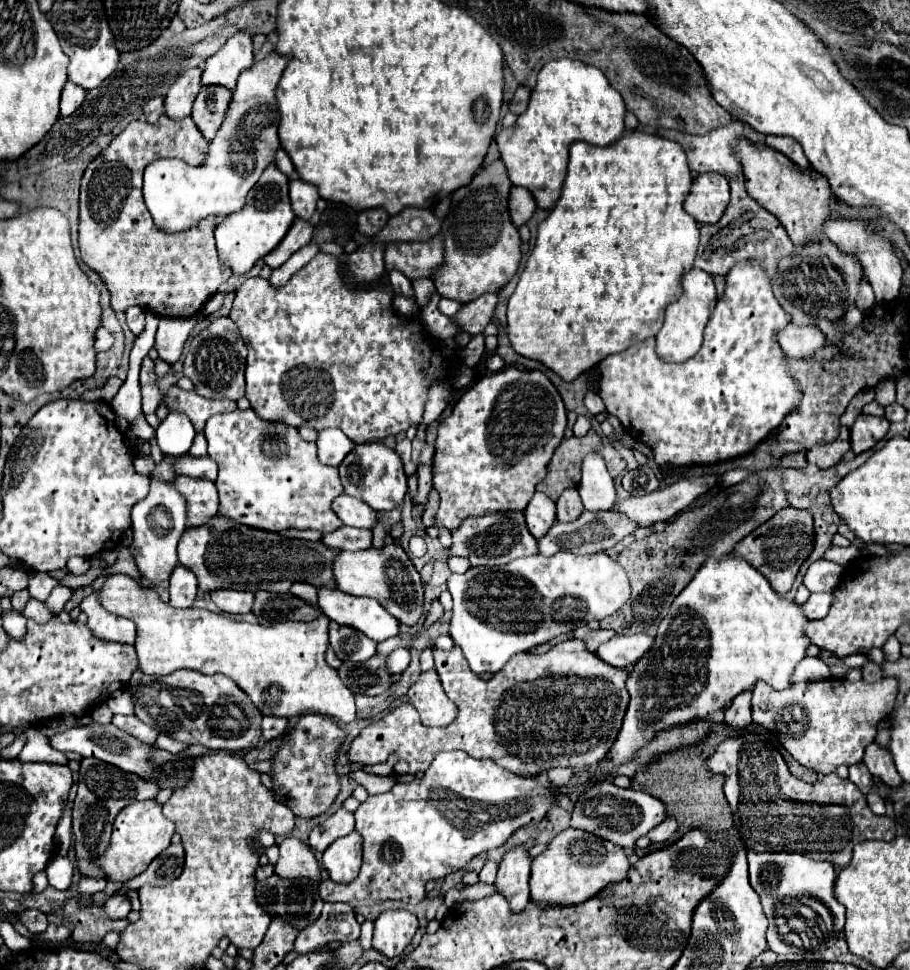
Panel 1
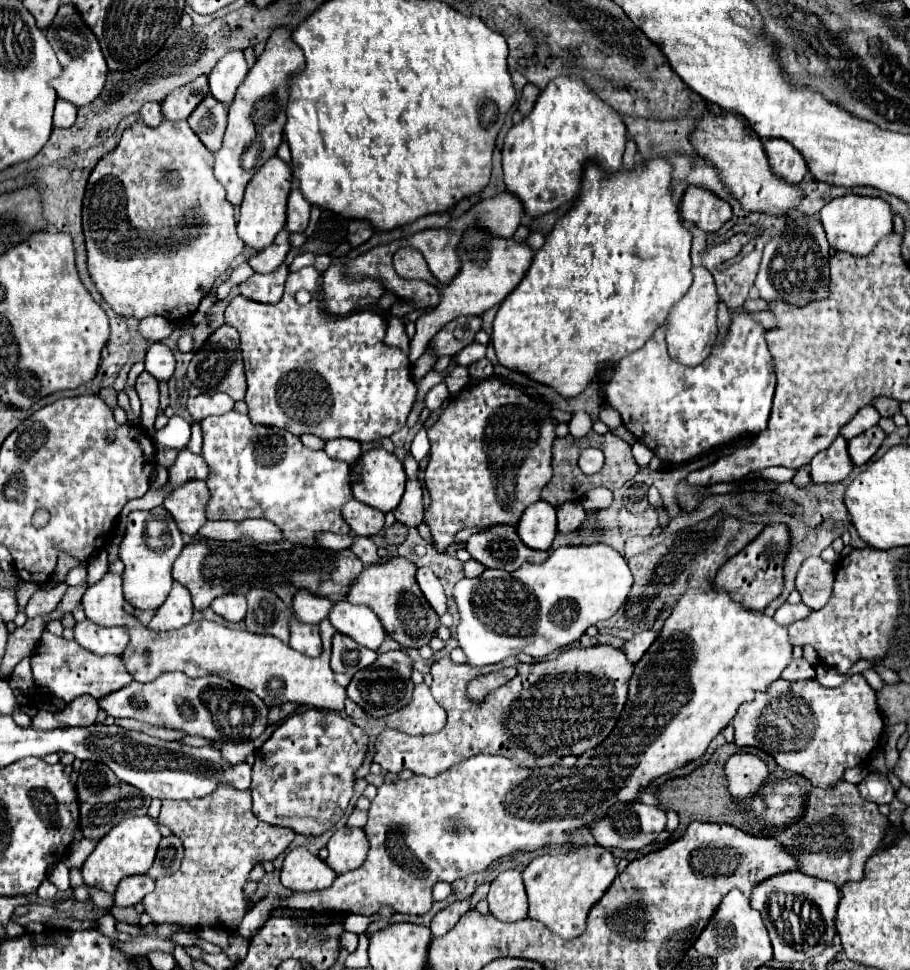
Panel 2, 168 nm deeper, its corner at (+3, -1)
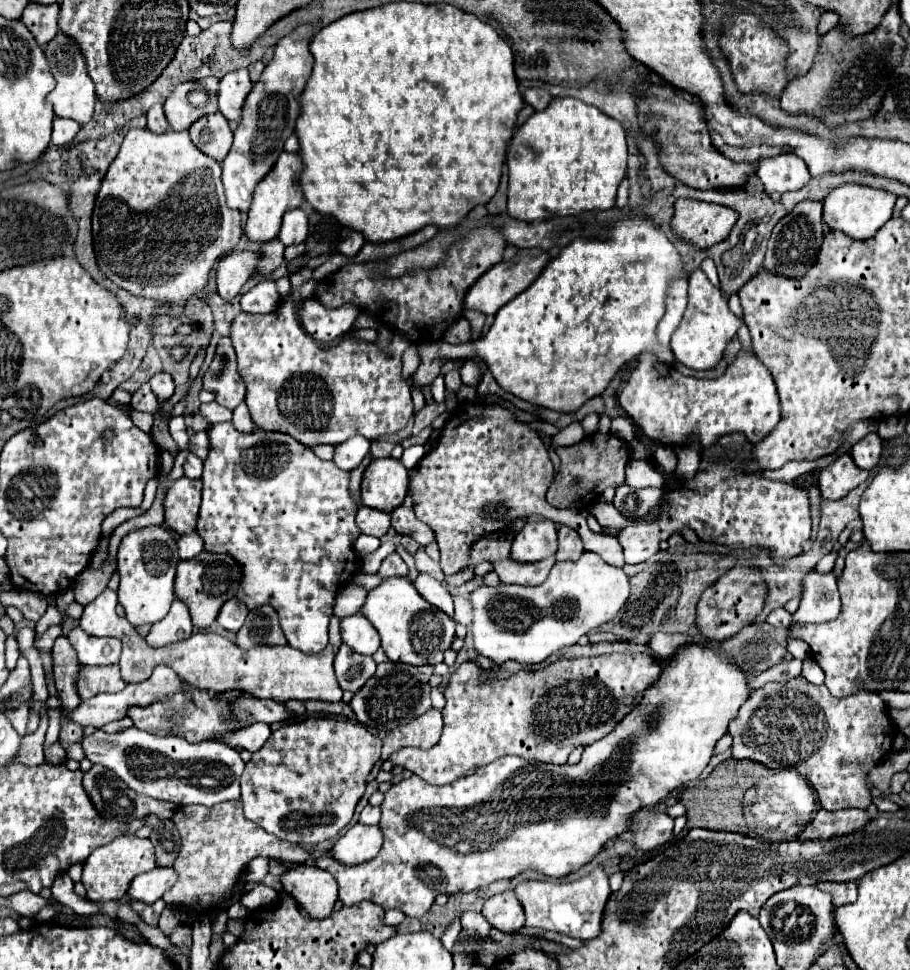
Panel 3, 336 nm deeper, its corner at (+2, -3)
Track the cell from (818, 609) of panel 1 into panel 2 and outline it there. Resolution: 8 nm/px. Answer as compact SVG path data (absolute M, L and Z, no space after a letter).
M784 602L784 604L776 610L776 618L774 618L774 620L780 622L782 626L788 626L788 624L800 620L800 618L806 618L810 612L812 612L812 610L804 608L804 604L796 604L796 606L792 606L792 604Z

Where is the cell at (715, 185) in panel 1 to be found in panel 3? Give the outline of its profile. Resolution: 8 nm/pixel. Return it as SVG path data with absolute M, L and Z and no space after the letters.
M679 198L675 202L671 226L681 238L693 242L697 248L709 248L725 240L735 222L737 212L727 206Z

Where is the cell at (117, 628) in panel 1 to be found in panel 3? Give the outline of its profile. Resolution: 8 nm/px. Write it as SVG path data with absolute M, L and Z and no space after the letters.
M79 626L73 628L67 638L77 650L79 662L85 666L107 666L119 662L121 642L117 642L117 638L93 638Z

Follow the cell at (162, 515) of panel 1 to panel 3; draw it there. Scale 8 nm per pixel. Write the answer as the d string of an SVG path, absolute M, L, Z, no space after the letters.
M163 526L135 528L121 540L117 554L117 570L121 576L121 584L117 594L119 604L125 608L125 616L133 626L155 624L157 620L167 616L169 606L175 598L173 580L179 560L181 558L177 550L177 540Z

